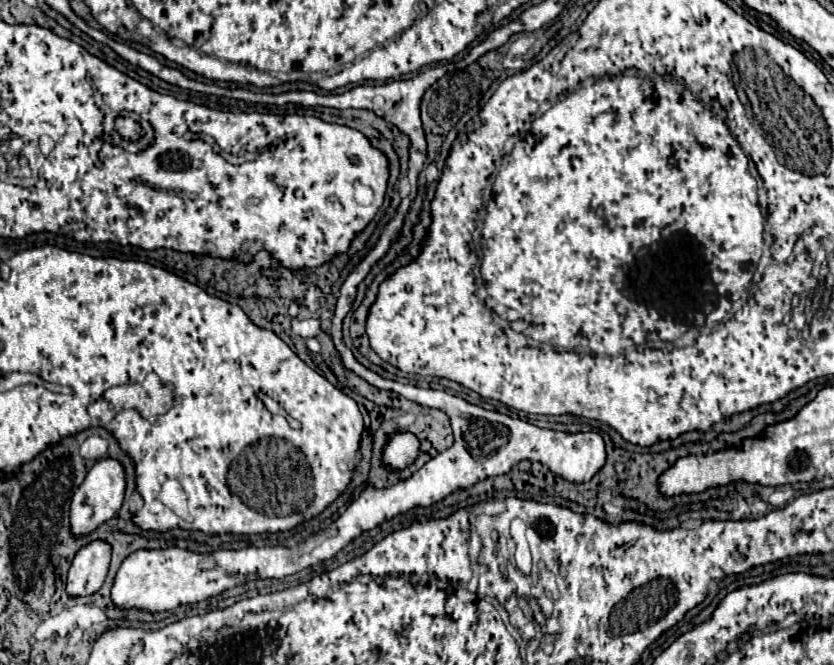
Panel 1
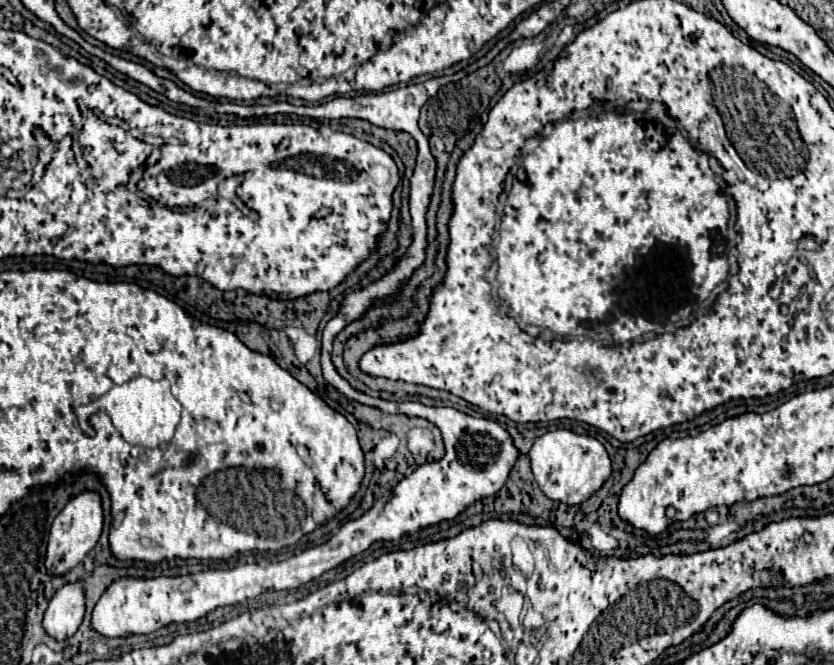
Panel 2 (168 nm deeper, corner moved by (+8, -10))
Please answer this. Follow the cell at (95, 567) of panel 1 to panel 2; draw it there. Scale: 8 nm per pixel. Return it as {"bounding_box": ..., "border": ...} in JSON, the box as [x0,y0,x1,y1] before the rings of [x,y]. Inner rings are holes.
{"bounding_box":[43,584,85,640],"border":[[[65,584],[57,594],[51,598],[49,608],[43,616],[43,628],[45,632],[55,640],[67,640],[71,638],[85,614],[85,594],[83,586],[77,584]]]}

